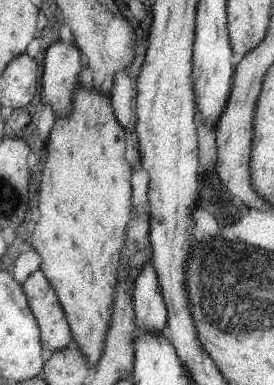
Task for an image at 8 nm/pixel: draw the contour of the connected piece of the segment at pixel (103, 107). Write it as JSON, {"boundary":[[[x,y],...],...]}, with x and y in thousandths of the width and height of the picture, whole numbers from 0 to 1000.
{"boundary":[[[208,106],[164,132],[150,270],[186,273],[208,314],[172,361],[172,413],[135,501],[150,569],[135,574],[135,595],[120,595],[99,636],[157,668],[146,699],[161,701],[182,732],[193,730],[204,769],[223,771],[219,790],[237,792],[234,813],[252,813],[252,834],[266,834],[266,881],[292,896],[310,938],[347,953],[376,922],[383,881],[409,849],[405,792],[427,740],[434,657],[464,631],[464,574],[478,564],[478,429],[456,413],[456,332],[427,319],[405,255],[292,221],[299,174],[296,140],[277,117]]]}

